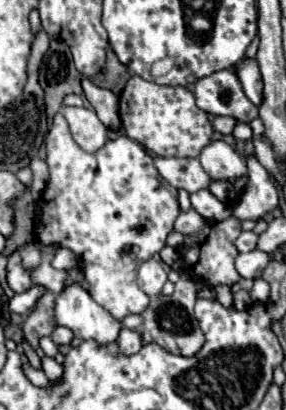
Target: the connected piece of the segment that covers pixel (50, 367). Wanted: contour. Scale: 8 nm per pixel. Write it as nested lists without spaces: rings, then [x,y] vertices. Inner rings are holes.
[[[43,357],[41,363],[43,363],[43,371],[45,371],[45,375],[47,375],[49,381],[55,383],[55,379],[59,379],[59,375],[63,375],[63,367],[61,367],[55,359],[51,359],[51,357]]]

